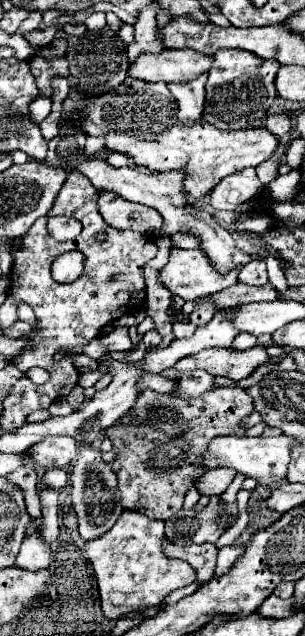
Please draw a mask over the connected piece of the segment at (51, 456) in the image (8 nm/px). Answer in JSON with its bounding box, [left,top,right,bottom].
[31,435,79,469]

